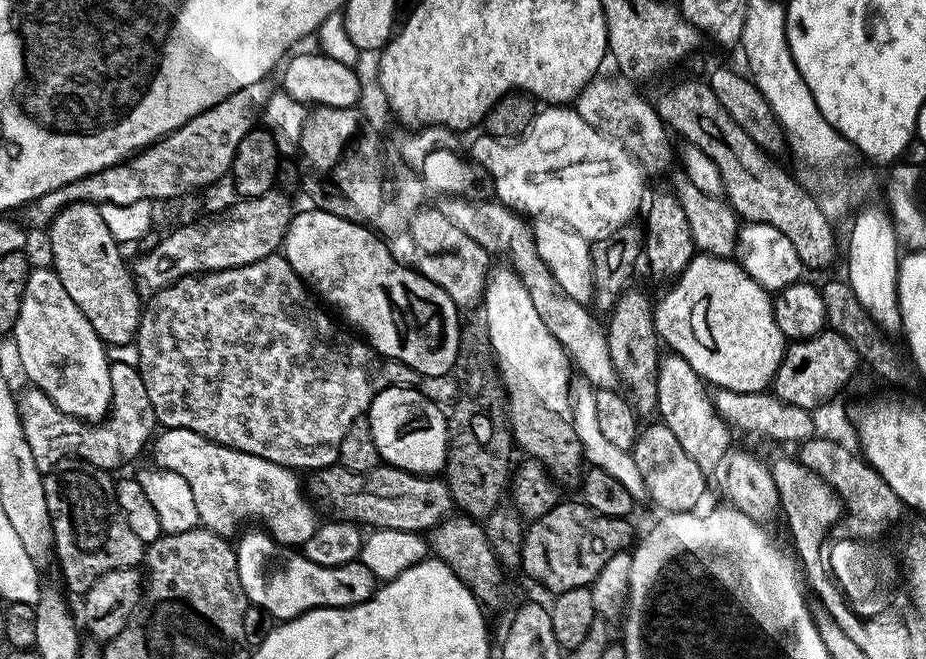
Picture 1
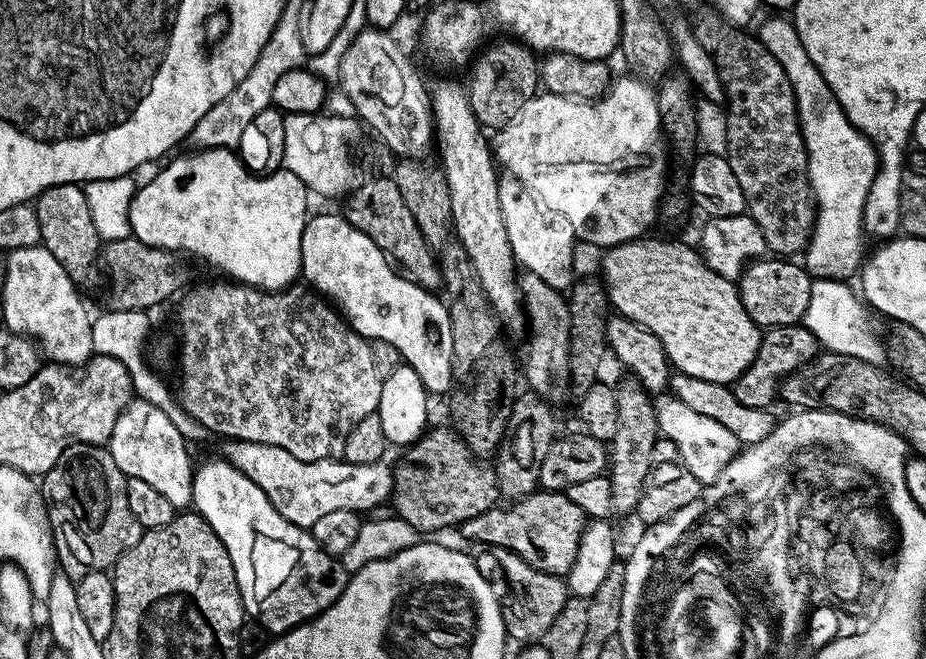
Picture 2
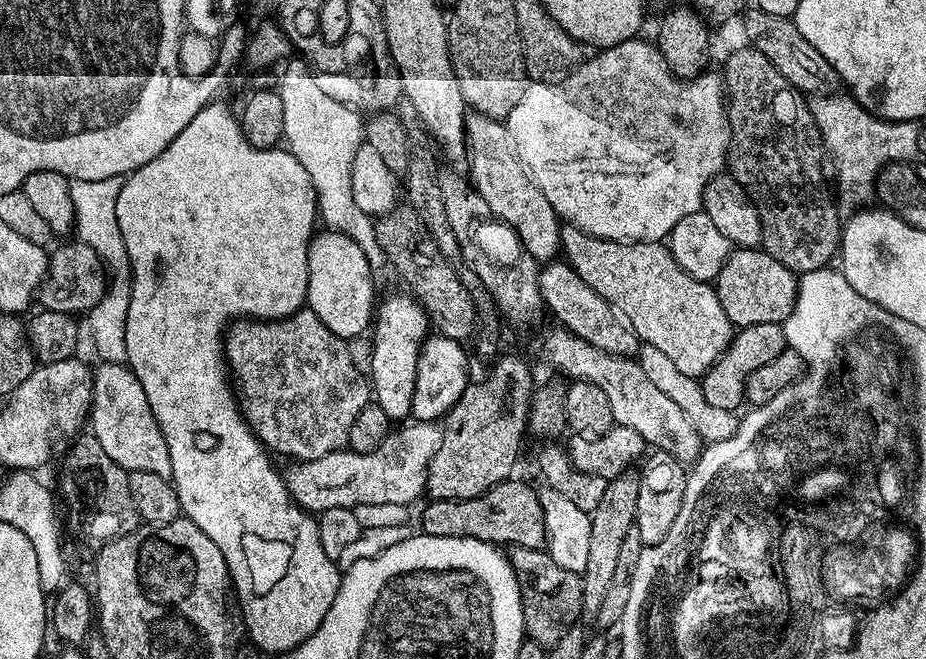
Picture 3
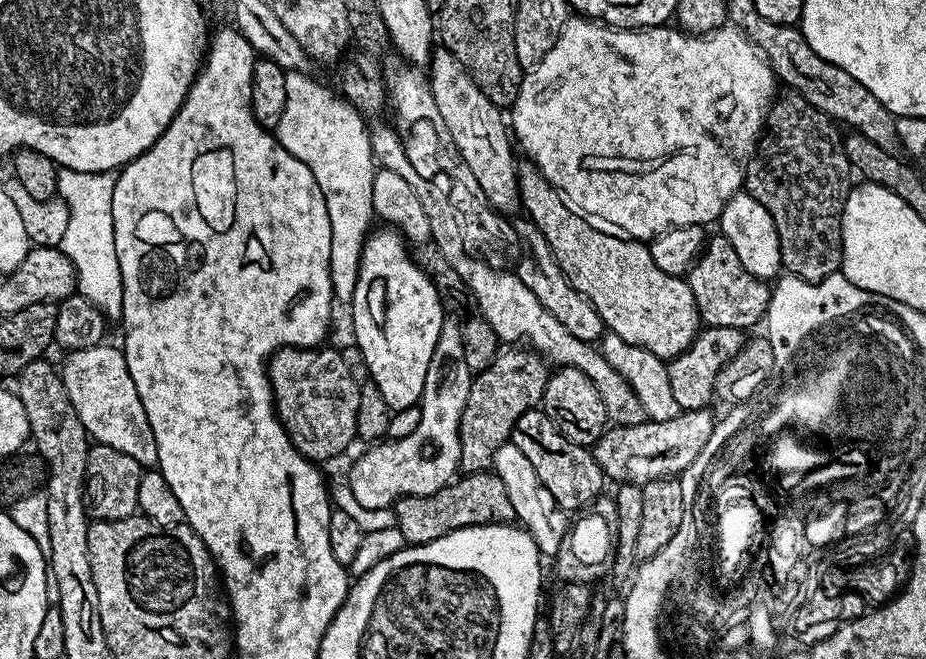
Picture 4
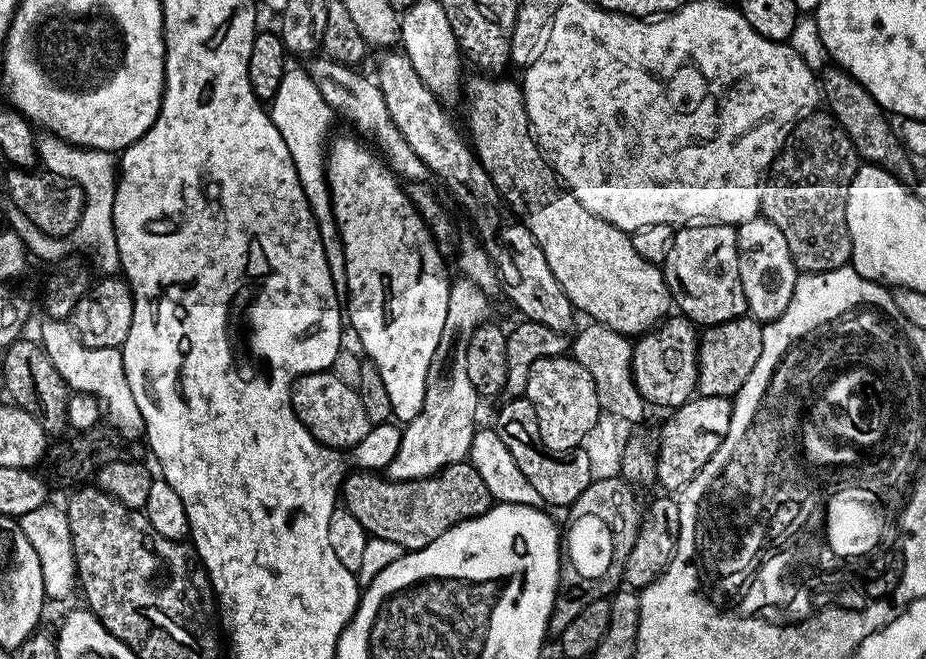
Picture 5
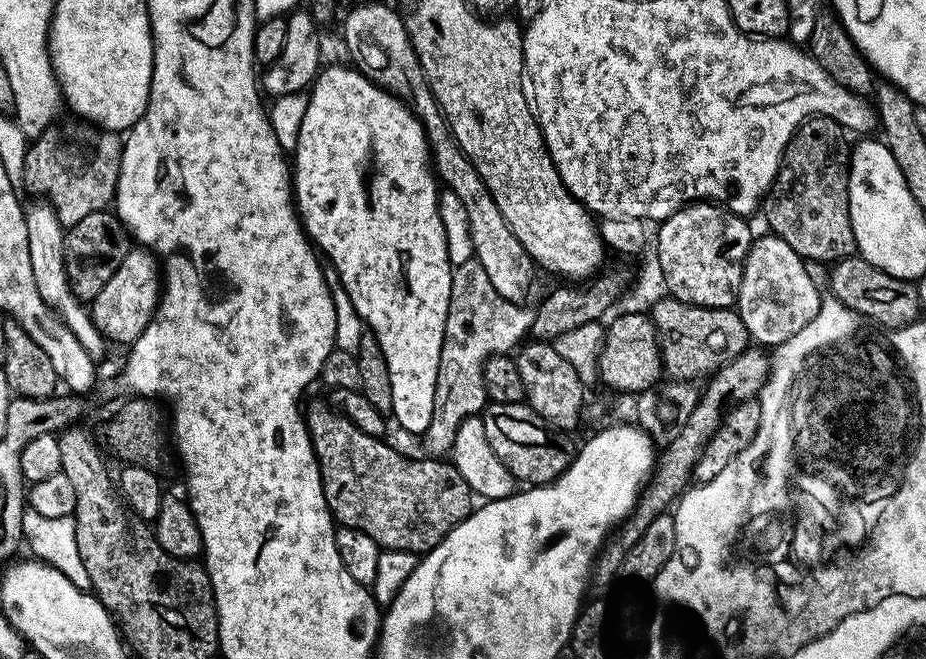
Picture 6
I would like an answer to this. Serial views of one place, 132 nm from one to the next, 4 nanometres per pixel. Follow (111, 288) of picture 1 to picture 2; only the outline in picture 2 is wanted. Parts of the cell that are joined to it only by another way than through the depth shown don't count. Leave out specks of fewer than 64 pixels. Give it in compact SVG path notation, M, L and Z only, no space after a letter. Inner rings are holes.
M78 184L50 186L36 197L34 207L40 223L40 244L62 262L62 270L66 270L77 286L81 289L94 287L96 279L99 281L102 276L98 267L102 241L94 226L94 218L90 218L90 206L83 187Z

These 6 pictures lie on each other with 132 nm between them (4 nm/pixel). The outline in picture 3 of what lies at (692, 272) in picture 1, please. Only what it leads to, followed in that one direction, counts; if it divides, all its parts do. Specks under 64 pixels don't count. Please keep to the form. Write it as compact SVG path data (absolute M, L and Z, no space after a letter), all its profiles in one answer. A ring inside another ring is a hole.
M564 226L560 229L562 256L572 265L578 278L585 280L603 300L612 305L625 320L631 324L644 344L653 344L674 362L682 374L699 378L707 372L719 356L728 349L732 341L734 326L726 318L722 304L718 302L716 289L711 283L690 278L676 265L663 243L651 240L621 242L604 240L600 236L591 236L581 228Z

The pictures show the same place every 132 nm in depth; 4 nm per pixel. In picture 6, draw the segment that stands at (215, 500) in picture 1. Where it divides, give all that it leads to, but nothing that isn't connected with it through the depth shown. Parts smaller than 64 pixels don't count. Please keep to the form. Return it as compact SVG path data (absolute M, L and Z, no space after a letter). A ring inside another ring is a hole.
M475 258L453 267L450 310L438 362L438 386L434 390L434 418L430 418L430 426L422 437L428 451L425 453L436 458L451 453L458 426L462 426L467 416L483 413L488 400L484 389L484 363L489 356L511 353L529 335L533 309L524 306L502 298L498 290L490 286L486 270L482 270Z

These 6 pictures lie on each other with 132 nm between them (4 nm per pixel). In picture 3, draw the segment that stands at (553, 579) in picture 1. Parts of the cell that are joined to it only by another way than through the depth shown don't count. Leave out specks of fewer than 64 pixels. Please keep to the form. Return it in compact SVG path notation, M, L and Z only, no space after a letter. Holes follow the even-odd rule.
M517 478L504 480L498 486L486 490L481 496L469 500L433 500L420 512L419 531L425 536L454 538L469 536L487 544L505 546L517 544L520 548L540 548L546 544L544 519L540 509L540 497Z

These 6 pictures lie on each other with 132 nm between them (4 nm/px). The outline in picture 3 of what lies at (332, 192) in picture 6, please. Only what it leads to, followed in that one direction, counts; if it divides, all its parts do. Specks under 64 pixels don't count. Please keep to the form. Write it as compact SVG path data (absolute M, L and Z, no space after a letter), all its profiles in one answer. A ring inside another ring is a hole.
M411 295L388 296L379 301L374 313L374 331L372 341L371 387L374 389L375 403L386 410L394 422L400 422L411 413L416 367L420 361L420 347L430 332L428 315L416 303Z

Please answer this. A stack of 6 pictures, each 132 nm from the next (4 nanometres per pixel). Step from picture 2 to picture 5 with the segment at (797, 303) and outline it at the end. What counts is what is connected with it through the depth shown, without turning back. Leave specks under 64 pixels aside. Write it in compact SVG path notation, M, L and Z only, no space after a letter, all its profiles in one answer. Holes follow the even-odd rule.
M697 222L677 227L662 271L673 305L693 324L711 326L749 315L738 274L738 242L733 225Z

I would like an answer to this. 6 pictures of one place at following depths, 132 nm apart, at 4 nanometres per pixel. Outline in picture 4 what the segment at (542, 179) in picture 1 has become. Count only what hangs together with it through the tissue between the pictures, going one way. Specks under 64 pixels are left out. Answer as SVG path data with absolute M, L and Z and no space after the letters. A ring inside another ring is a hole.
M572 14L565 20L556 39L556 45L534 67L525 71L518 98L510 109L510 132L519 151L524 151L528 155L525 157L536 165L536 169L552 183L553 189L559 192L575 211L597 221L605 220L600 222L605 225L613 224L608 225L613 229L621 228L616 230L625 237L648 242L652 237L667 232L669 228L691 224L708 226L711 220L712 223L719 221L728 199L744 188L744 174L748 161L762 135L764 122L768 118L768 109L777 99L776 88L778 89L778 81L768 61L757 52L756 47L739 28L725 26L707 32L705 36L694 36L681 32L676 26L635 30L613 28L595 19Z

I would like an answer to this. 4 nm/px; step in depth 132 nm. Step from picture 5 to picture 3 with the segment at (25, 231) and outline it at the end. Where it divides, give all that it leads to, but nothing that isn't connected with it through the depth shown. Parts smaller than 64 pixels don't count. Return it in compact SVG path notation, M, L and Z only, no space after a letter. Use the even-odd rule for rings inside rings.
M122 176L101 180L73 180L70 190L70 198L74 198L76 215L75 235L80 235L77 236L79 243L90 246L90 250L99 254L110 277L106 284L106 295L86 316L87 335L88 332L92 335L92 344L100 355L99 359L109 364L124 364L126 361L126 314L130 310L132 293L132 270L122 242L122 230L116 217L118 194L124 182L125 177Z

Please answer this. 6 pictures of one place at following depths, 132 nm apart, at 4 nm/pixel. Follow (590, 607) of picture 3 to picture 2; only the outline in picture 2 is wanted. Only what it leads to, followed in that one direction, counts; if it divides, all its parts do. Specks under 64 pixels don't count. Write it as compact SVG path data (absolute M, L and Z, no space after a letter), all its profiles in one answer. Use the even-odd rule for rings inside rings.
M627 379L615 385L618 398L618 427L610 441L606 469L610 482L610 506L616 516L624 516L627 512L635 513L636 503L640 501L640 491L646 482L646 474L650 474L654 446L658 439L653 401L646 395L645 389L641 388L639 380Z

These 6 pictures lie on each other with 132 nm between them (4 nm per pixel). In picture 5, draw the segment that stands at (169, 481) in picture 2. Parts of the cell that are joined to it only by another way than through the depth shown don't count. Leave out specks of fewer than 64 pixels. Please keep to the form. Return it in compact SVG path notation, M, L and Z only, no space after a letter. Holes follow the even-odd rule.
M45 319L40 328L39 343L44 345L50 362L54 362L54 370L62 374L69 389L73 393L84 393L93 396L100 405L107 423L116 431L129 438L144 436L144 419L142 410L138 410L138 402L134 402L134 394L130 394L130 382L126 382L124 369L124 353L118 348L91 348L78 338L68 320Z

